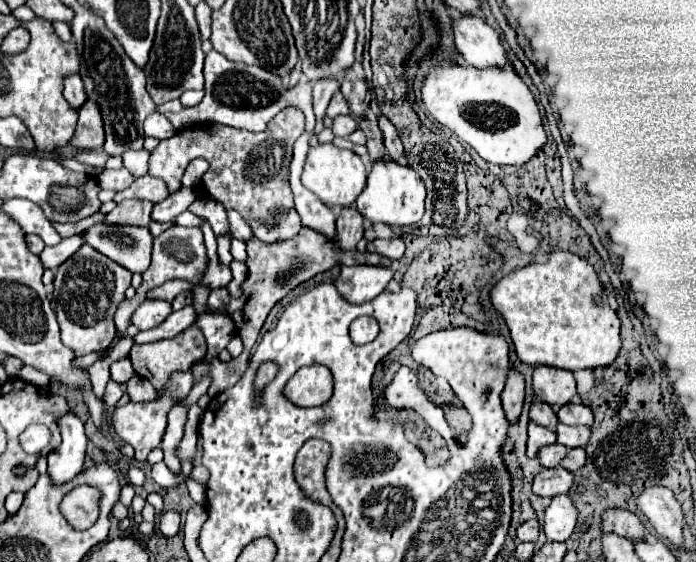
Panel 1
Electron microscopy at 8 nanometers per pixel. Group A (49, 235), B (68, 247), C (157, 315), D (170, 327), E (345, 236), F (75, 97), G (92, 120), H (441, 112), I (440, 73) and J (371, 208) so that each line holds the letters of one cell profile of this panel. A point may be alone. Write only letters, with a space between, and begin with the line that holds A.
A
B
C
D
E
F
G
H I
J

